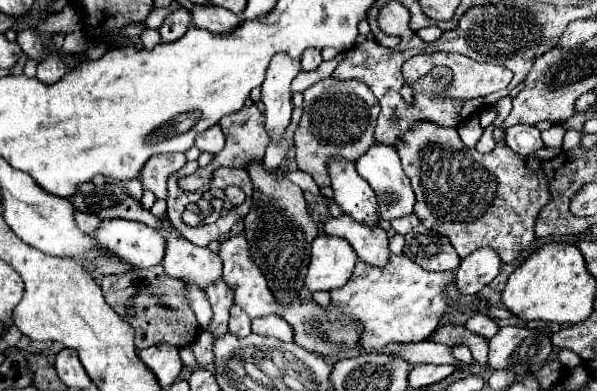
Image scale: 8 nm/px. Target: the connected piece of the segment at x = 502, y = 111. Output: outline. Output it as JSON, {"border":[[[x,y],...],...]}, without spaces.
{"border":[[[506,96],[497,102],[496,108],[498,110],[498,115],[492,123],[493,126],[500,127],[506,116],[508,116],[510,110],[512,109],[512,99],[513,98],[511,96]]]}

